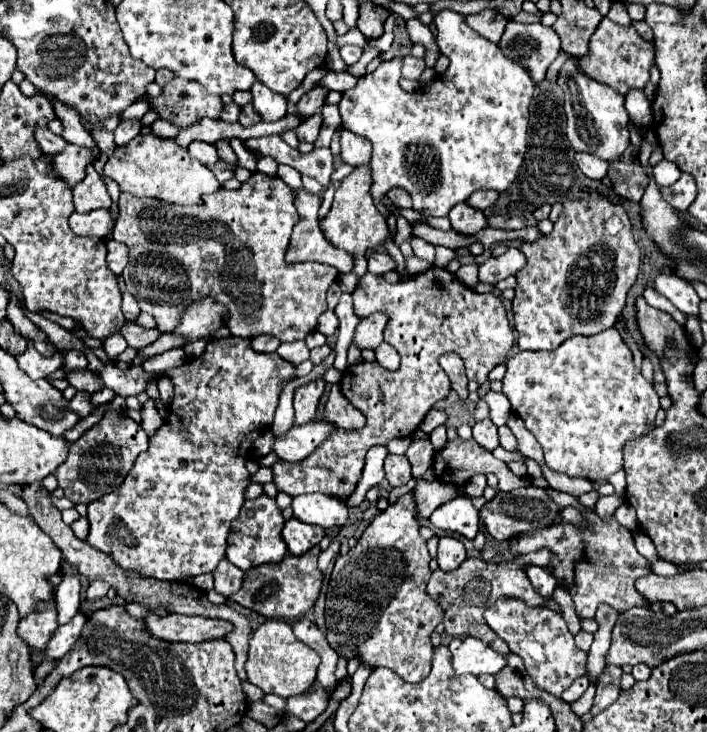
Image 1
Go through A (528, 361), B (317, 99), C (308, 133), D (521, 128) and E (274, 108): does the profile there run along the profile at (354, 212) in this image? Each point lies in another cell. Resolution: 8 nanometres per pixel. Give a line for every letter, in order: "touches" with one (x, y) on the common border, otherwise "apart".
A: apart
B: apart
C: apart
D: touches (371, 182)
E: apart

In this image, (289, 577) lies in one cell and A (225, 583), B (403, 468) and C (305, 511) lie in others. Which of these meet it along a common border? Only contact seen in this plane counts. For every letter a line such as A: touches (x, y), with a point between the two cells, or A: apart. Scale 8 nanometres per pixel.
A: touches (241, 585)
B: apart
C: apart

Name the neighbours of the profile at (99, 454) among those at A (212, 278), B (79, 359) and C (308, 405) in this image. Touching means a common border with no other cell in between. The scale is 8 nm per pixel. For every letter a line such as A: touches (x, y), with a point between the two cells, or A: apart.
A: apart
B: apart
C: apart

